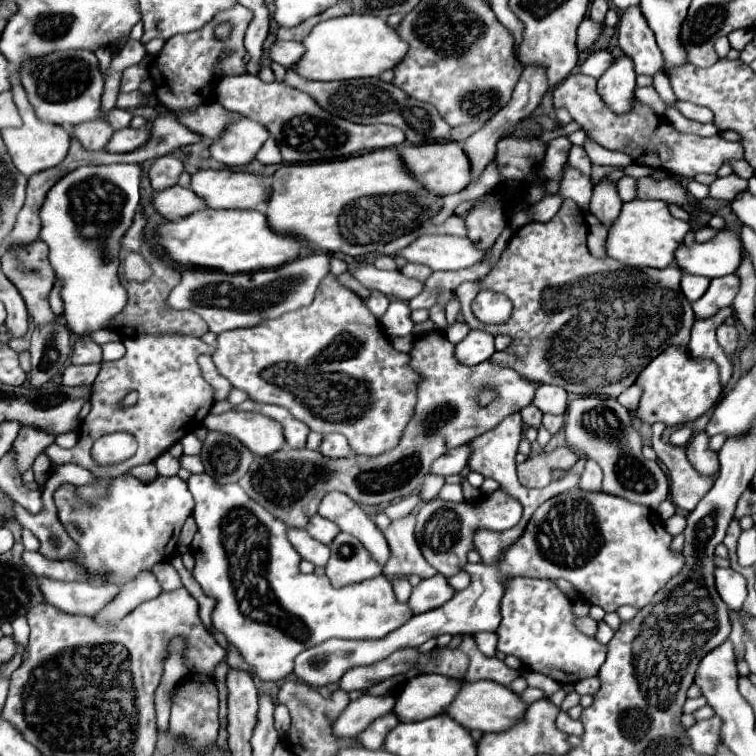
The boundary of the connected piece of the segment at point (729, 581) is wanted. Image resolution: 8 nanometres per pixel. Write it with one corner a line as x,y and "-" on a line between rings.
715,569
715,581
717,581
717,591
721,595
721,599
727,603
727,607
731,611
739,611
745,597
747,597
747,587
745,587
745,579
735,573
733,569

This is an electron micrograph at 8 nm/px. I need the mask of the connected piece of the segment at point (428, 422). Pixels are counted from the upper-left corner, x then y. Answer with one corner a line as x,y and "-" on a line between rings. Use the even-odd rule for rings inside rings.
443,331
419,337
411,357
411,367
423,375
423,381
419,383
415,415
395,449
379,457
353,455
345,459
327,459
311,449
281,449
263,459
255,459
247,475
239,479
241,489
273,517
295,529
307,527
307,521
317,513
319,501
329,491
343,491
359,505
391,503
417,491
437,457
469,443
473,437
493,429
503,417
529,405
541,387
537,381
527,381
513,369
495,365
489,359
475,367
461,365
453,355
453,343
445,341
-
483,389
497,393
485,407
479,405
479,393

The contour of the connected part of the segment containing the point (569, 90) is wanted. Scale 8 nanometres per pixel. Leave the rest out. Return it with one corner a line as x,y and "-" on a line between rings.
569,75
563,79
563,83
555,85
553,91
553,107
555,109
567,109
573,121
587,133
589,139
599,143
605,149
623,151
631,157
637,165
647,165
653,169
671,171
679,177
693,179
697,173
717,173
719,167
729,161
741,161
743,159
743,145
725,141
723,137
699,137
693,133
681,133
677,131
669,121
665,121
661,115
655,115
655,111
649,105
643,105
641,101
633,101
627,115
617,115
603,105
603,99
597,93
597,81
595,77
587,75

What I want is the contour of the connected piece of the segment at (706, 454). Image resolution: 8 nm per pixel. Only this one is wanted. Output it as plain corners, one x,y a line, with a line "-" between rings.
697,433
687,445
687,459
697,469
697,473
703,473
705,477
715,477
719,473
719,461
717,453
711,453
707,449
707,443
707,433

